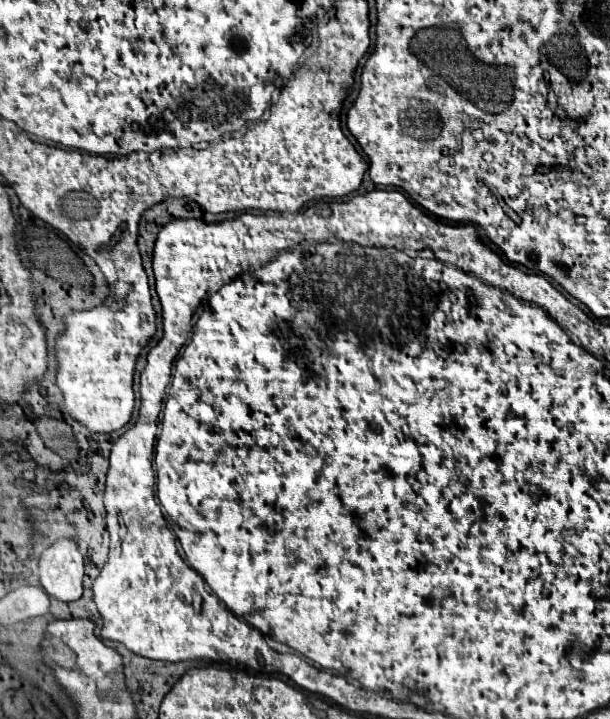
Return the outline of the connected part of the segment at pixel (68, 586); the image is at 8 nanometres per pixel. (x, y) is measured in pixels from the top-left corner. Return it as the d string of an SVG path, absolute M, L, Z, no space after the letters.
M59 539L47 547L39 557L41 587L59 601L75 601L83 593L83 555L79 553L77 539Z

